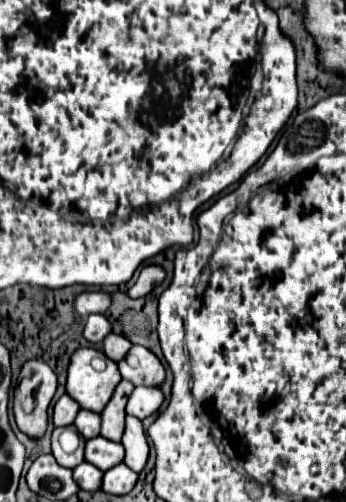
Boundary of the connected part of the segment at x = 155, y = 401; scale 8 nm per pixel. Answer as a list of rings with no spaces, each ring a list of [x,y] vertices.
[[[136,387],[128,399],[126,413],[138,419],[146,419],[148,415],[156,413],[164,401],[164,395],[158,387]]]

